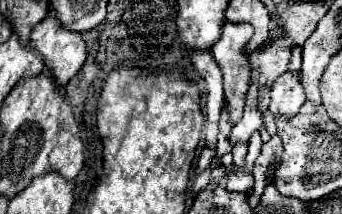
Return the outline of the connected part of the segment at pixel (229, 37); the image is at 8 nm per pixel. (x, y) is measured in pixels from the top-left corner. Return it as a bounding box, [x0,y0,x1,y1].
[212,23,254,125]

